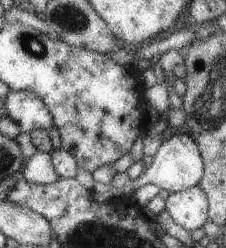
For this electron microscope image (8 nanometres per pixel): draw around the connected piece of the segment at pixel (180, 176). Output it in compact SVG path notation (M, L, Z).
M180 134L164 141L158 148L147 171L143 172L138 178L129 183L133 190L143 187L143 185L153 184L160 189L174 194L183 190L197 186L204 174L204 161L200 154L196 140L190 134Z

